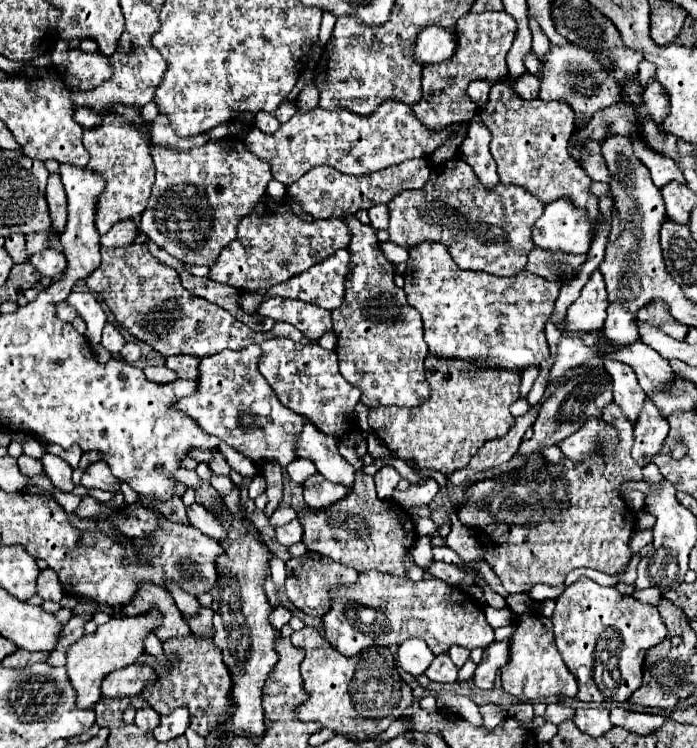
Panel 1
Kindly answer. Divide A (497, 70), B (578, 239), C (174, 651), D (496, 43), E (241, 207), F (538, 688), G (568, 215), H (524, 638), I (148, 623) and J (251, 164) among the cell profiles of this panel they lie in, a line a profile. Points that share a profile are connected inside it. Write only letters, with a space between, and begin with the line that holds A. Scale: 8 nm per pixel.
A D
B G
C
E J
F H
I

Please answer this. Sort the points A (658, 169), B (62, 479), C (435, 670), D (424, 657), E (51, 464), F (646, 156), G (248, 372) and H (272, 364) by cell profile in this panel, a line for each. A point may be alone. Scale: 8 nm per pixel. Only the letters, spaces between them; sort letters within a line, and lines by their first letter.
A F
B E
C
D
G
H

